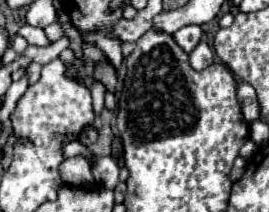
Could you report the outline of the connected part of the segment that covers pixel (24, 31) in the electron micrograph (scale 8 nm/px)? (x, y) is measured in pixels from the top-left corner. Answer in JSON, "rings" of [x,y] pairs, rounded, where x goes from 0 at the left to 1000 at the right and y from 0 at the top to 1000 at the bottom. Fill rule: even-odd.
{"rings":[[[100,113],[71,142],[71,170],[86,170],[123,217],[167,222],[182,208],[182,189],[175,189],[175,170],[152,132],[123,132],[123,123],[100,123]]]}

